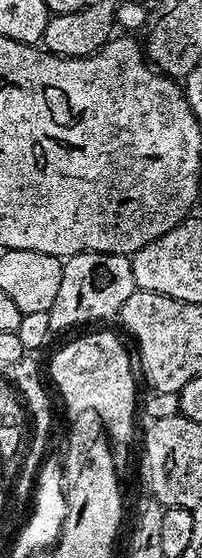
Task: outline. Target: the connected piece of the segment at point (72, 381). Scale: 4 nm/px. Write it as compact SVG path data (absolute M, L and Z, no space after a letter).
M89 330L86 336L77 336L74 338L70 344L65 344L61 349L58 350L57 353L54 354L53 357L49 360L49 372L47 368L47 376L50 380L53 379L53 384L55 387L61 391L61 396L65 400L73 400L74 409L80 410L82 412L93 412L99 419L101 420L101 425L105 428L105 431L112 443L114 445L117 444L125 444L129 439L133 436L133 415L137 412L137 380L133 377L133 364L129 361L129 352L125 349L125 344L120 340L119 337L116 336L113 332L93 332L97 330Z

